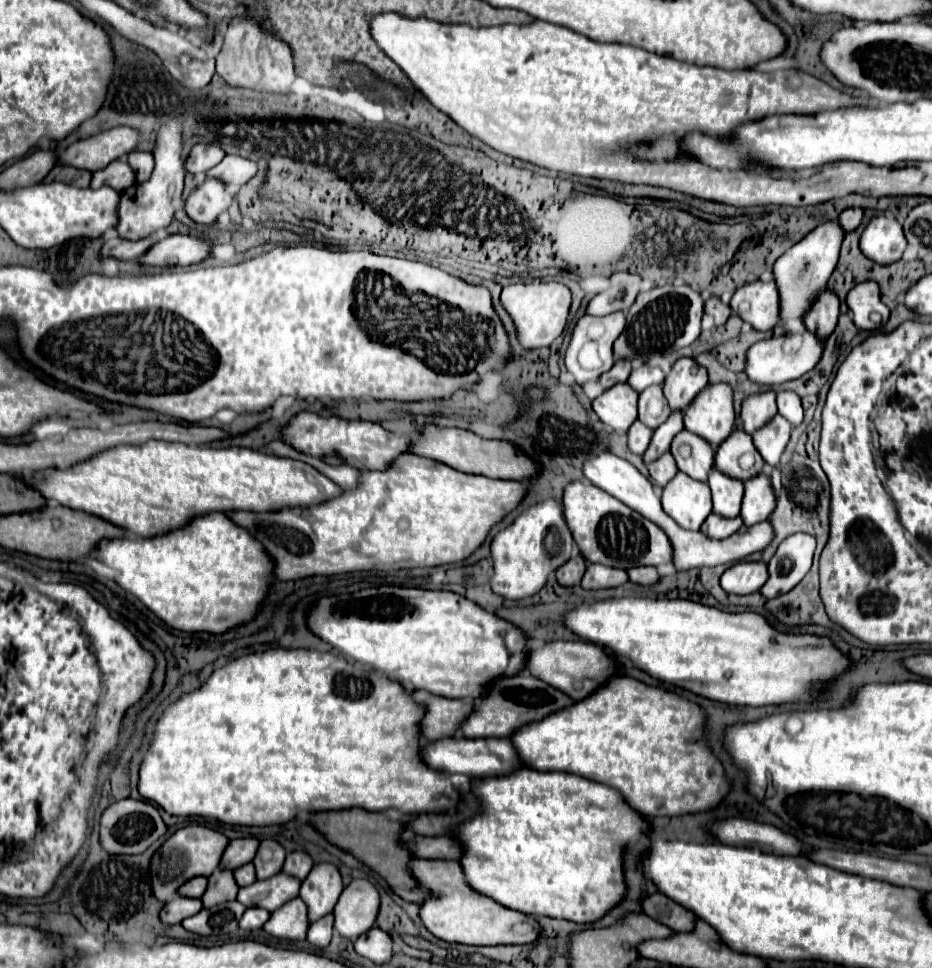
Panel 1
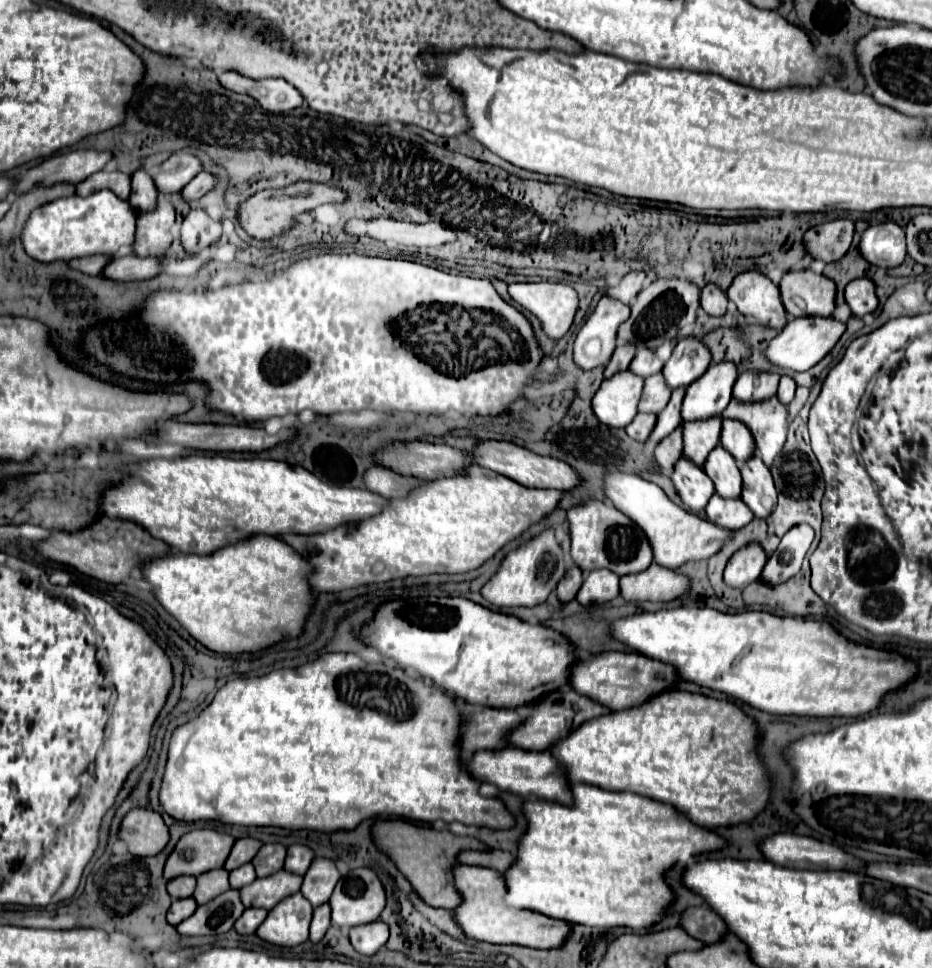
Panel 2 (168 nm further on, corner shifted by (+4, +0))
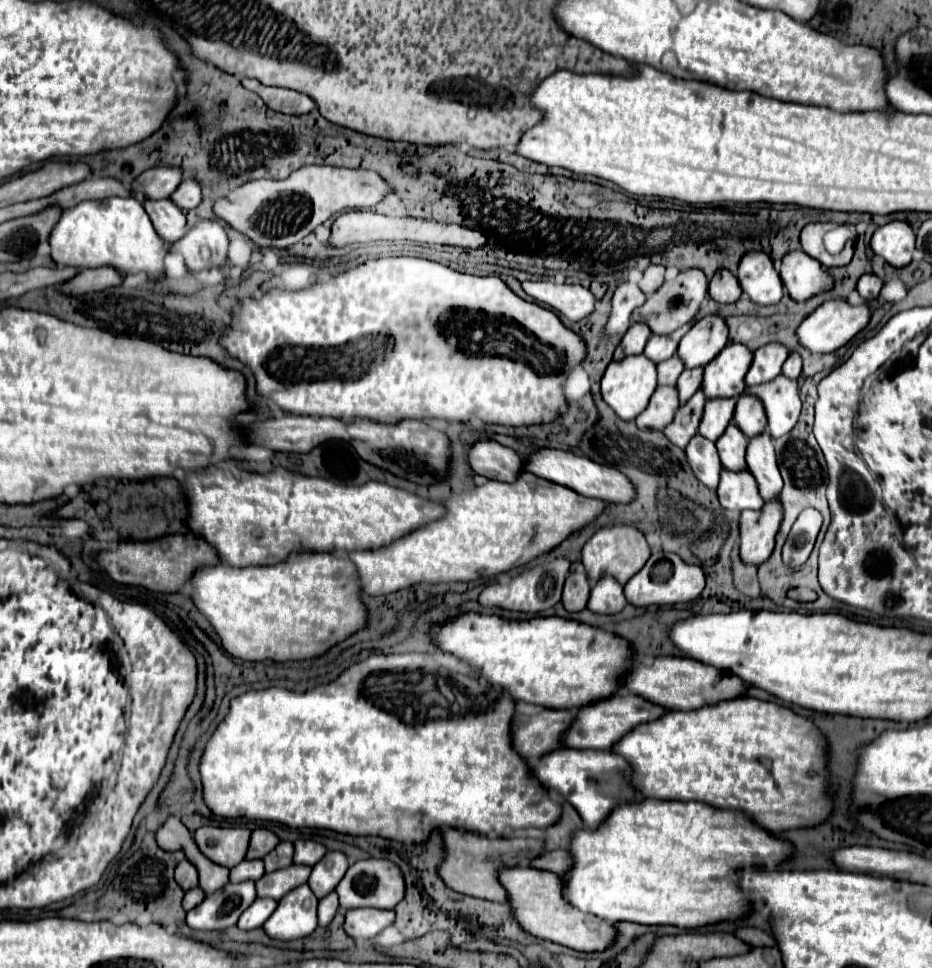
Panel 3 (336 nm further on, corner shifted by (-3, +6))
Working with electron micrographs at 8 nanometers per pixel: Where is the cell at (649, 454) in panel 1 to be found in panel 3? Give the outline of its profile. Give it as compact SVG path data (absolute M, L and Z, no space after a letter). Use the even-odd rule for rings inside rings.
M699 366L697 370L683 370L679 380L677 380L677 390L679 390L679 400L685 404L699 388L701 388L701 378L703 378L703 368Z

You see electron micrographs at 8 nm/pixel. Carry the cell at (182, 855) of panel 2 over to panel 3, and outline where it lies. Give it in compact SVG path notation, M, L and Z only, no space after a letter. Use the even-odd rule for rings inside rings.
M201 826L195 832L195 842L209 860L213 860L219 866L233 868L247 854L249 836L251 836L251 830L247 828Z

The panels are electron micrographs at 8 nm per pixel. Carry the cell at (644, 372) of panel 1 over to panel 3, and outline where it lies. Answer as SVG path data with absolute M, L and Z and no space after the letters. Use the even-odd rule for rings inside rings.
M651 336L643 354L653 362L663 362L671 358L675 350L677 350L677 342L673 342L669 336Z

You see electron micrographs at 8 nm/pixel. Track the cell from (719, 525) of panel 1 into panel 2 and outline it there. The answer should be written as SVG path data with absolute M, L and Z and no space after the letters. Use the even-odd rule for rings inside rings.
M714 494L706 506L708 522L714 522L716 526L728 528L728 530L740 530L744 528L754 516L750 514L748 506L736 498L736 500L724 500L718 494Z

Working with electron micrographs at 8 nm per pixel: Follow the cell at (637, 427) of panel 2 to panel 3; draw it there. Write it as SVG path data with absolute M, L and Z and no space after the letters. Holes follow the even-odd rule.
M657 386L651 396L649 406L635 418L637 426L643 430L663 430L675 416L679 408L677 388L675 386Z

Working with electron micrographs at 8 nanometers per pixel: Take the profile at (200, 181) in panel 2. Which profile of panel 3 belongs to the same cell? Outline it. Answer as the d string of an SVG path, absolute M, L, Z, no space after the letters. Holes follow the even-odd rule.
M183 180L181 186L177 186L177 190L169 196L169 200L177 204L181 210L197 208L201 202L201 188L195 180Z

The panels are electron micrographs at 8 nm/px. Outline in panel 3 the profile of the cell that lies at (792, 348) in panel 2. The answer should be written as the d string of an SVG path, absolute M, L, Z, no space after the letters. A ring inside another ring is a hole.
M829 300L829 302L823 302L813 314L809 314L801 322L797 336L799 336L799 342L811 352L823 352L823 354L835 352L837 348L845 346L855 334L859 334L869 324L869 318L871 318L871 310L867 304L853 306L845 300Z

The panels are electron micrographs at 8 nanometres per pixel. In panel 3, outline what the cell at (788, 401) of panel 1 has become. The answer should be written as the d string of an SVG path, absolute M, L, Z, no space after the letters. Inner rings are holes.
M791 352L789 358L785 360L783 374L785 374L787 378L793 378L793 380L799 378L799 374L801 374L801 356L799 356L797 352Z

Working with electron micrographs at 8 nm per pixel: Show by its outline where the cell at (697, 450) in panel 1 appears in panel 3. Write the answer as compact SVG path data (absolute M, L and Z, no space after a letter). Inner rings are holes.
M713 398L713 402L707 402L699 434L715 442L725 432L729 420L733 418L733 410L735 398Z

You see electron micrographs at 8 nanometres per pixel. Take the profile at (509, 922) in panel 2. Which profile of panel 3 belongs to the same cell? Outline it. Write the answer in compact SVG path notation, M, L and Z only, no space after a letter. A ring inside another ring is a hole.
M519 866L519 868L501 870L499 878L505 890L509 892L509 898L511 898L509 904L513 908L517 922L533 936L539 936L543 940L551 940L581 952L603 952L615 944L615 938L617 938L615 926L607 924L605 920L593 914L585 914L577 910L563 898L563 878L559 874L537 870L531 866Z

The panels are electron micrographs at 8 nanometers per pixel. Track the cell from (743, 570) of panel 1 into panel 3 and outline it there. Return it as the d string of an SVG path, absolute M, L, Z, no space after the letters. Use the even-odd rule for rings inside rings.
M781 498L765 502L761 510L743 510L739 516L741 558L747 564L763 564L775 546L775 534L781 526Z

